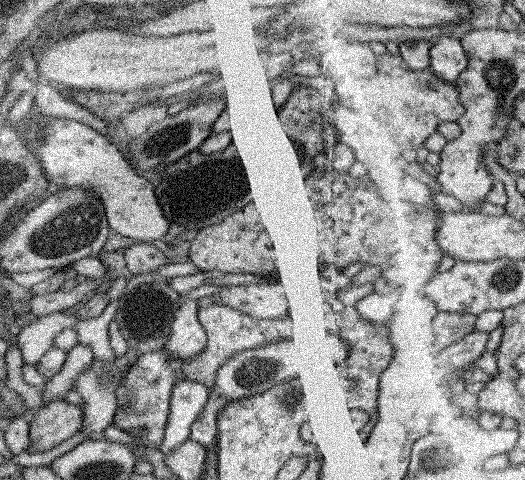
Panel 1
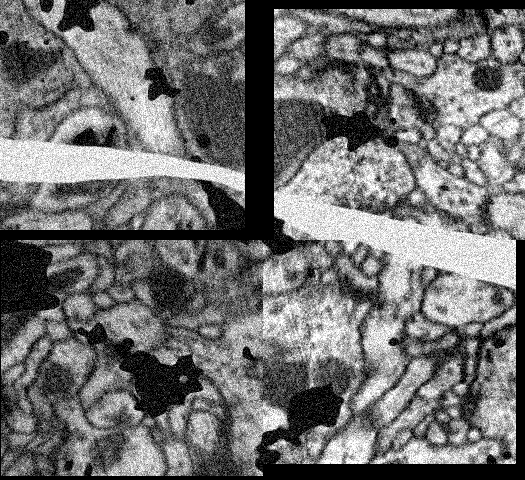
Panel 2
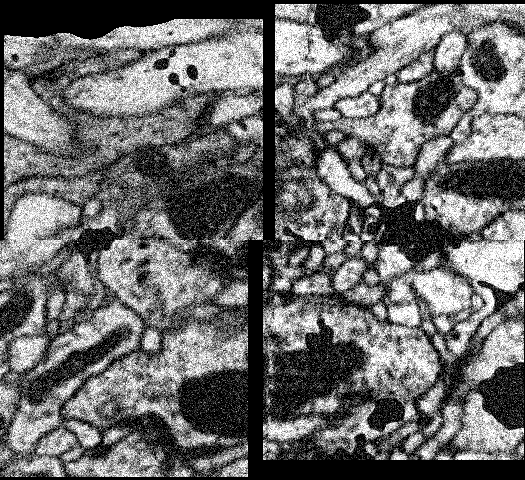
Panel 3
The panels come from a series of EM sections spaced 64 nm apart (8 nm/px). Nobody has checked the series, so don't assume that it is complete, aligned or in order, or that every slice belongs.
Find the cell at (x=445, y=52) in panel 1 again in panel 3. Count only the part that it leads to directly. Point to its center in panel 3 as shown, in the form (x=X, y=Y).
(x=448, y=54)

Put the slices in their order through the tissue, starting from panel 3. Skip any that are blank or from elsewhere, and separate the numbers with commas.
3, 2, 1

